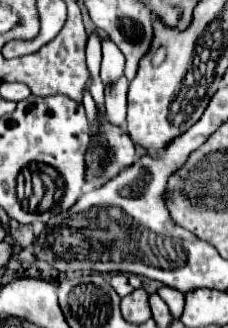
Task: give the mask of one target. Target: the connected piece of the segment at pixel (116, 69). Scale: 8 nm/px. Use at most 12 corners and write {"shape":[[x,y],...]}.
{"shape":[[110,39],[101,42],[105,86],[124,76],[125,57]]}

